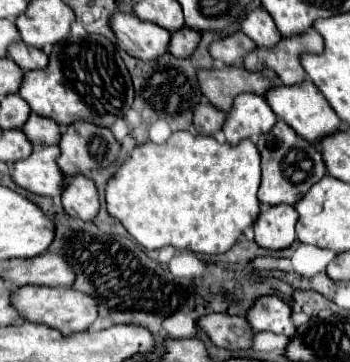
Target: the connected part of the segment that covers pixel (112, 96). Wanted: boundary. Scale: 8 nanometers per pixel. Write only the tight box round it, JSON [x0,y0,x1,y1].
[18,33,134,127]

